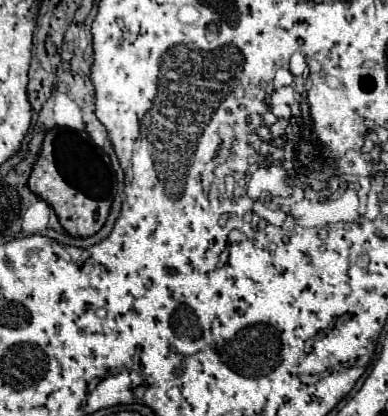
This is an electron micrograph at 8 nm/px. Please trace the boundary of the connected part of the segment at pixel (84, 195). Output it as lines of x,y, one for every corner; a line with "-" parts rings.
54,127
46,133
40,157
30,175
30,189
40,199
50,203
50,207
56,211
62,227
72,237
90,237
96,231
100,231
100,227
106,223
106,217
110,213
112,199
116,193
116,183
118,183
116,171
114,171
114,165
110,163
108,153
104,149
96,147
86,131
74,131
74,129
64,129
64,127

